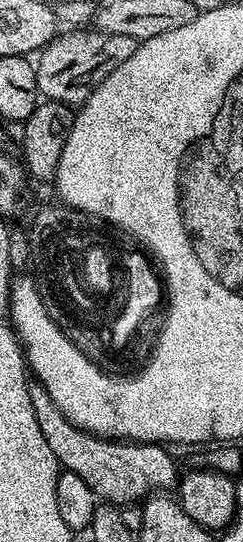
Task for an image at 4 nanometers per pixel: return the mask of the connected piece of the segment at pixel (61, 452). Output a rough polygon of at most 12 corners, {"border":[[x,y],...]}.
{"border":[[38,381],[37,425],[60,468],[135,505],[181,471],[166,446],[82,431]]}

